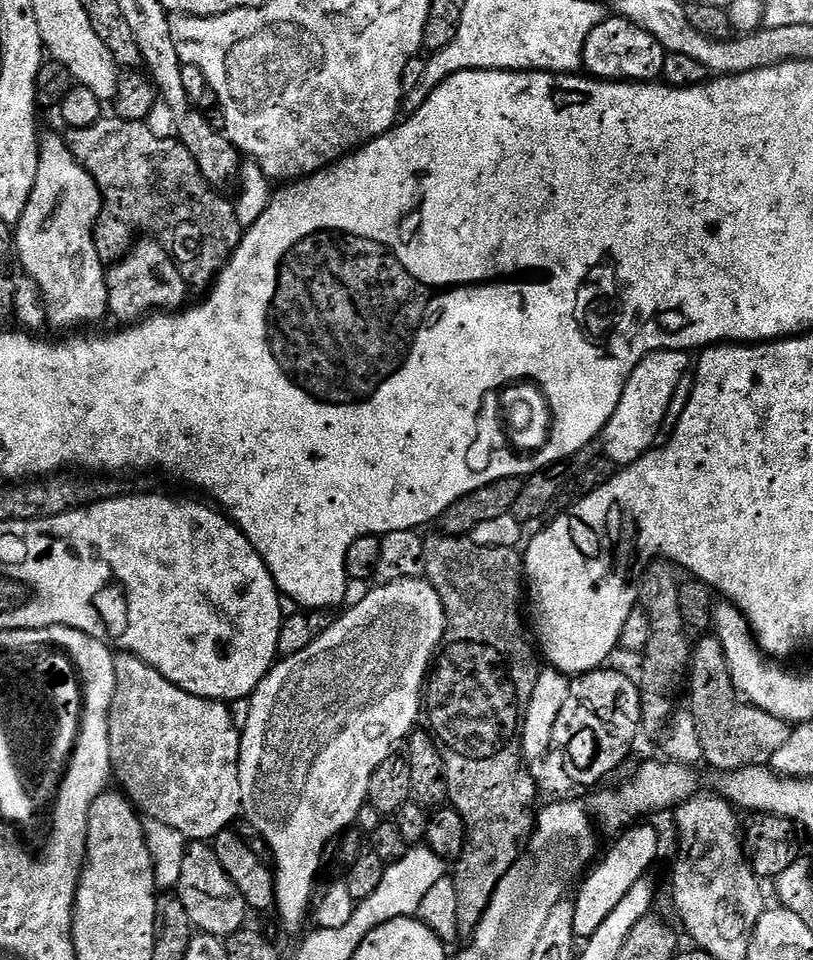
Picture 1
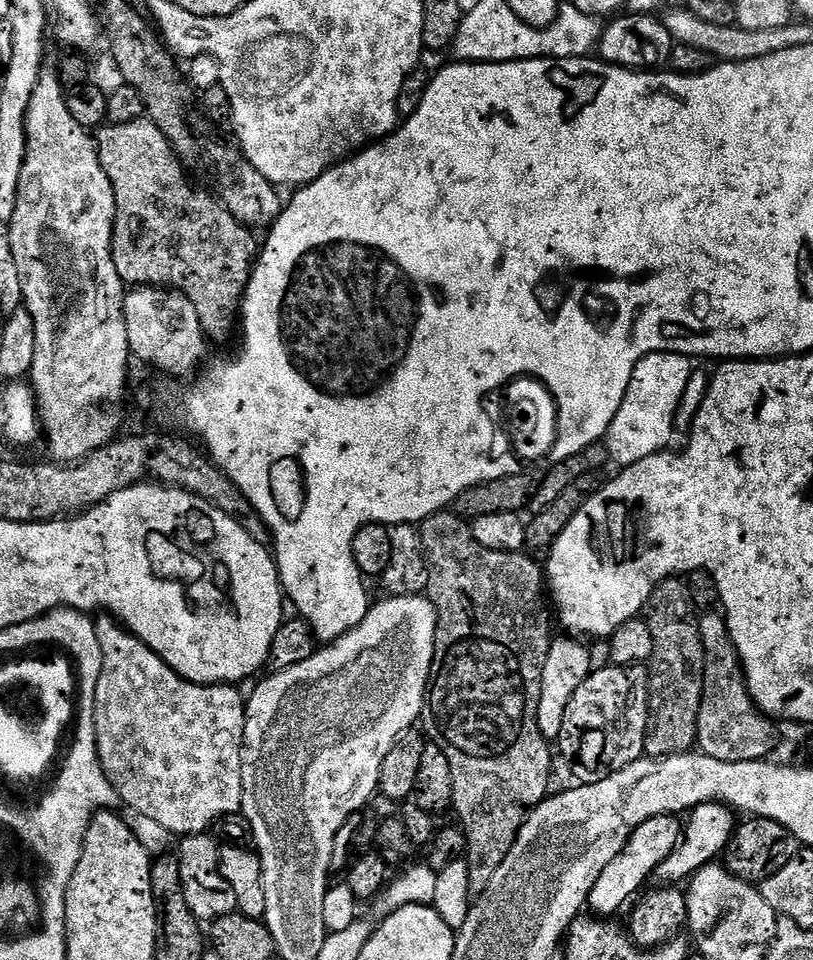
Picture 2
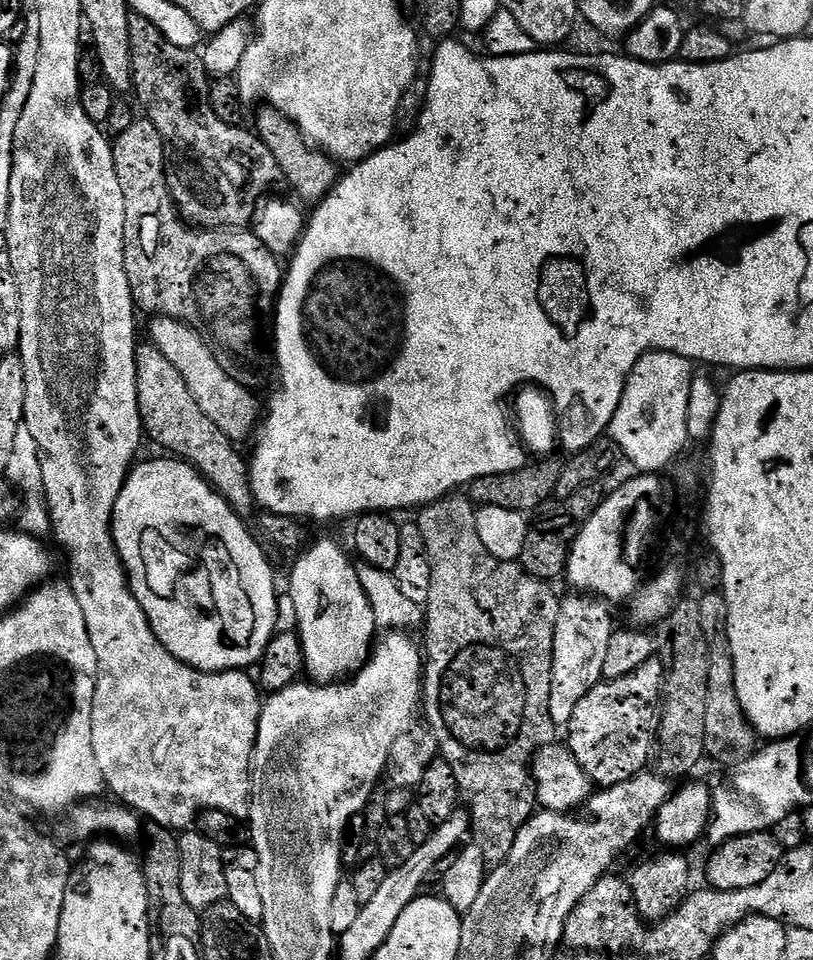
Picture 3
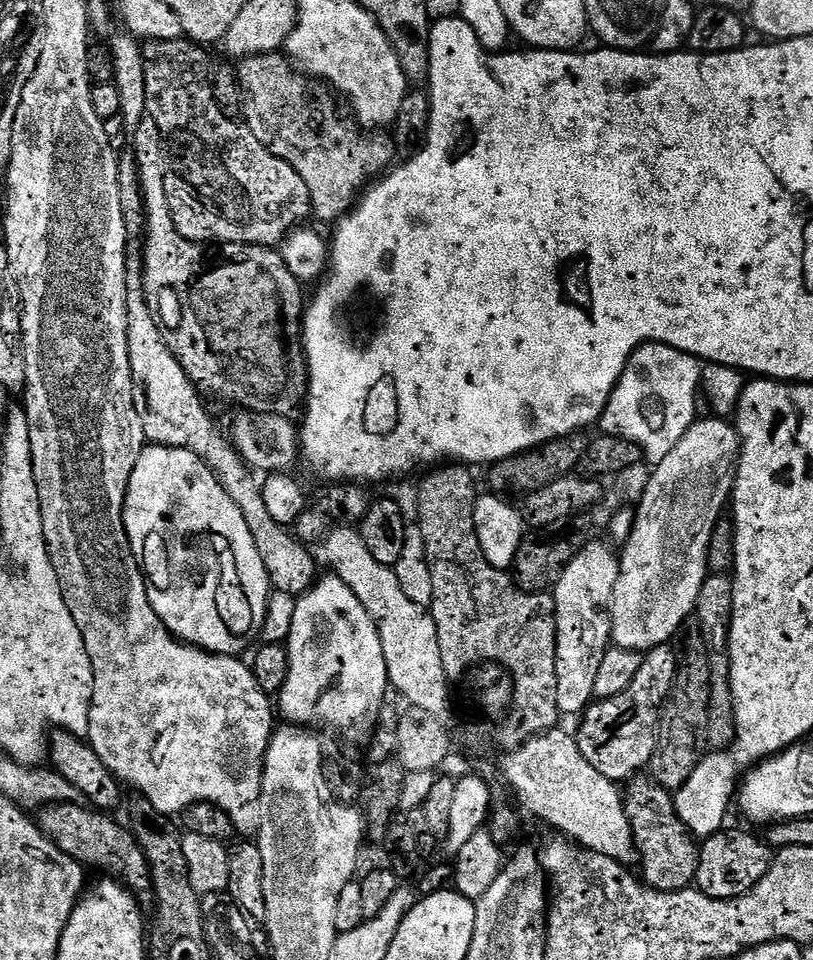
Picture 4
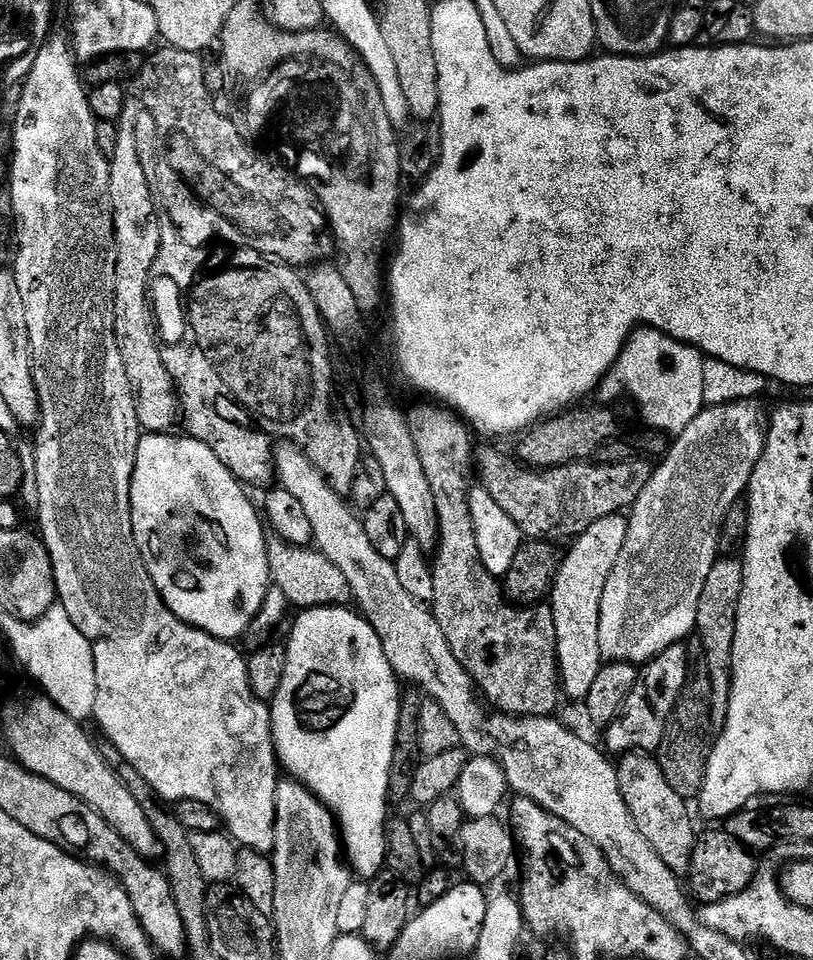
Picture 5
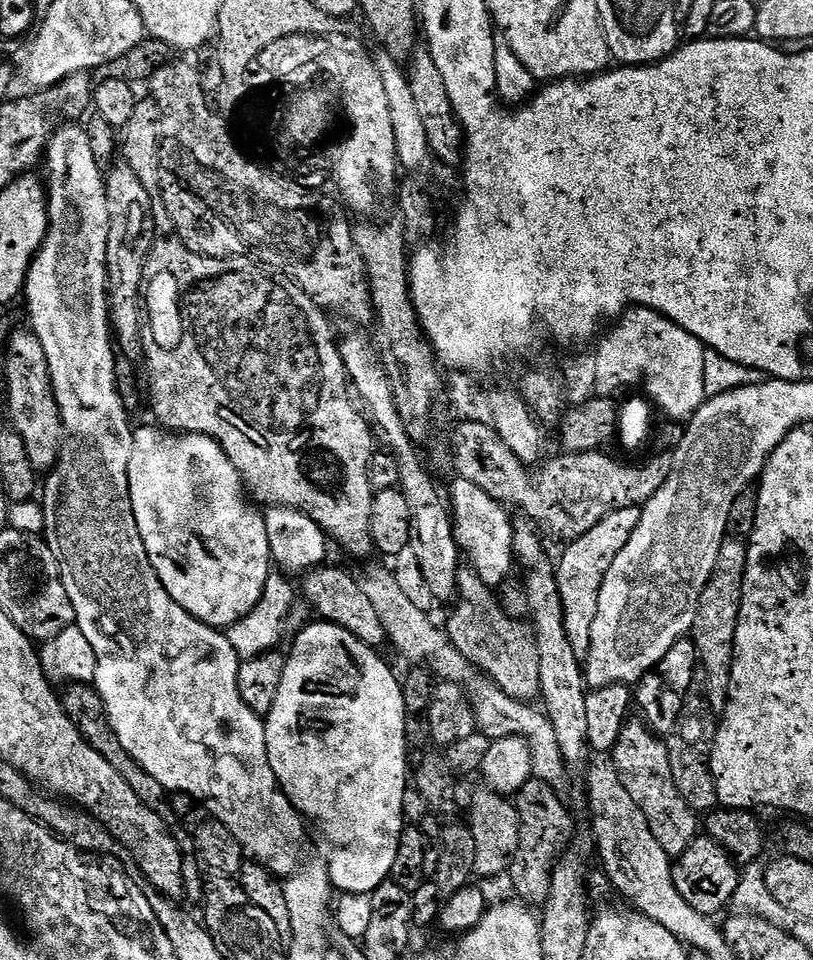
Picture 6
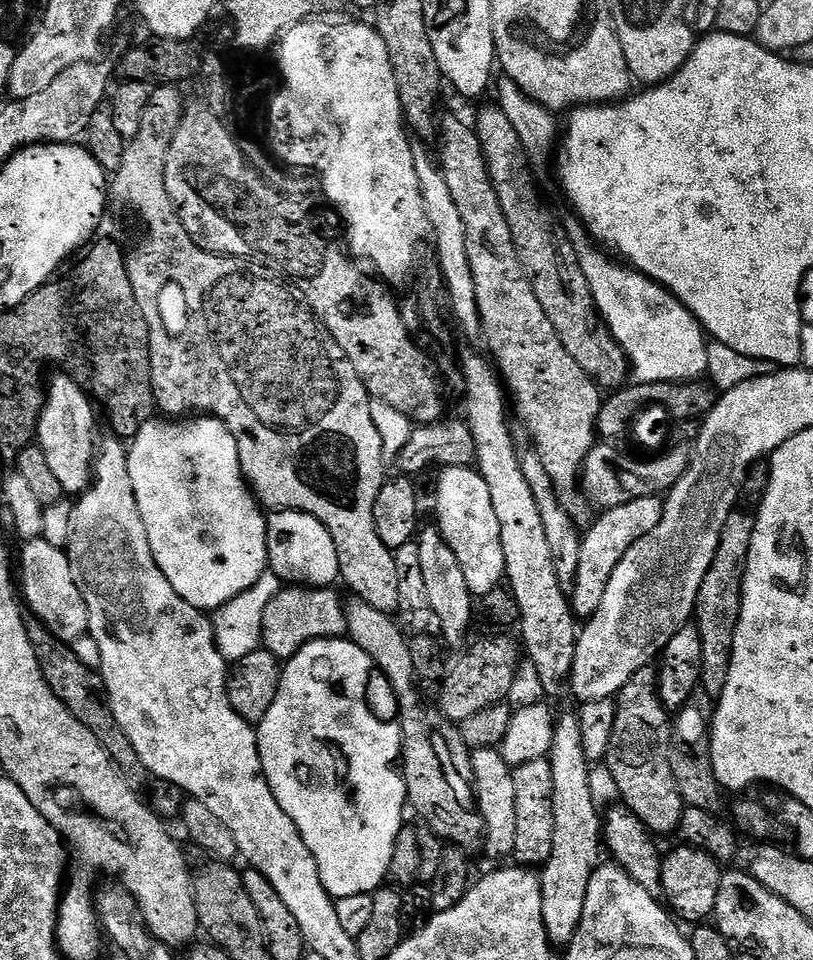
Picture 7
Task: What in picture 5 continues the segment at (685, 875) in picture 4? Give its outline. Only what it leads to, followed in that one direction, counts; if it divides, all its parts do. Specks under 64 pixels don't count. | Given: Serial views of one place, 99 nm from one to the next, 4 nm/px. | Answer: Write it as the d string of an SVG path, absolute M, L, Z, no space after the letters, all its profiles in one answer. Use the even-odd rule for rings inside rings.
M629 752L621 755L616 769L622 798L632 812L636 825L642 830L646 842L654 846L658 858L677 874L687 873L692 861L692 851L696 845L698 827L692 821L692 812L688 809L689 801L679 796L666 782L659 759L647 752Z

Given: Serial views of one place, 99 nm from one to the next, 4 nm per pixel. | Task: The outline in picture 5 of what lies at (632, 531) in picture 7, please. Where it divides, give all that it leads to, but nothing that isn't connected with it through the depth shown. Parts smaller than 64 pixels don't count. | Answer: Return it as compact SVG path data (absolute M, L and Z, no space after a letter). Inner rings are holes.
M617 514L598 518L594 526L571 541L572 549L563 553L560 569L556 572L556 580L550 593L550 607L554 614L554 630L556 631L556 663L560 673L560 687L563 695L572 700L587 701L590 685L598 678L598 670L602 667L602 657L598 646L598 622L602 606L602 590L614 570L614 562L618 562L618 554L622 554L622 546L626 546L628 533L628 516Z

